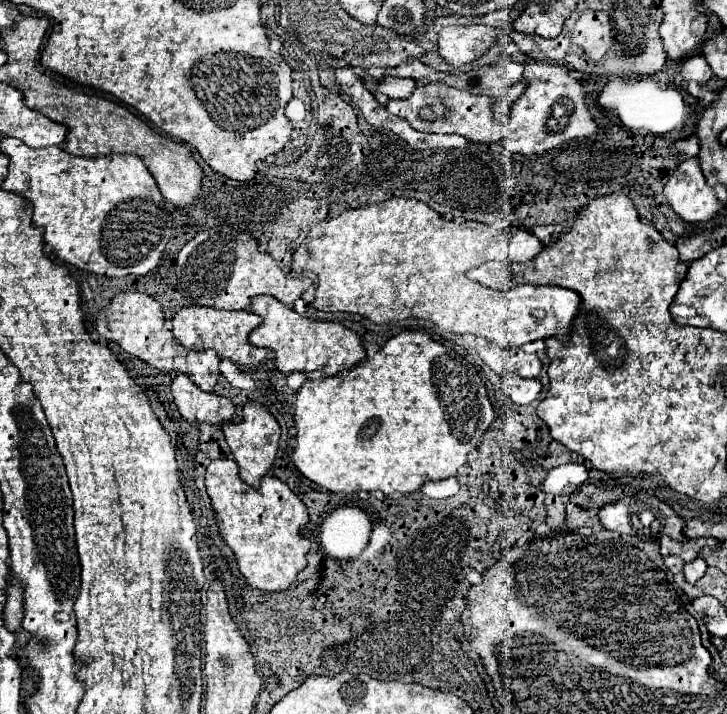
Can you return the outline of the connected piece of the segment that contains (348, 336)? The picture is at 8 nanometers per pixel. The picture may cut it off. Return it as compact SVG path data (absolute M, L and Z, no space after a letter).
M258 296L252 300L252 312L262 318L262 324L250 334L250 344L264 346L276 352L276 366L282 372L322 372L326 376L338 374L346 368L356 366L366 358L366 350L362 346L362 338L338 324L324 322L300 316L294 308L284 306L280 300L272 296Z

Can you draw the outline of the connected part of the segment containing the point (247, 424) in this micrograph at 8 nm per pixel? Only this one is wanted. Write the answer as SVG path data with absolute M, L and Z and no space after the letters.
M248 402L242 408L242 422L234 424L234 422L224 422L222 424L226 442L232 450L232 458L236 460L238 468L240 468L240 476L246 484L258 488L260 478L272 468L276 452L278 452L278 440L280 440L280 426L276 422L276 418L268 412L266 406L258 404L258 402Z

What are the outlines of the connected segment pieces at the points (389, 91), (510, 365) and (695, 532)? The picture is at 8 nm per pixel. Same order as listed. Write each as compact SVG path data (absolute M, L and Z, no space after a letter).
M386 78L376 86L378 92L386 94L388 98L408 98L416 88L416 82L412 78Z
M478 340L478 354L482 358L484 350L484 362L496 372L496 374L516 374L522 378L538 378L542 370L542 362L538 354L528 354L518 348L500 348L498 344L492 344L488 340Z
M693 518L686 521L684 534L687 538L710 536L709 529L705 528L705 524L697 518Z

